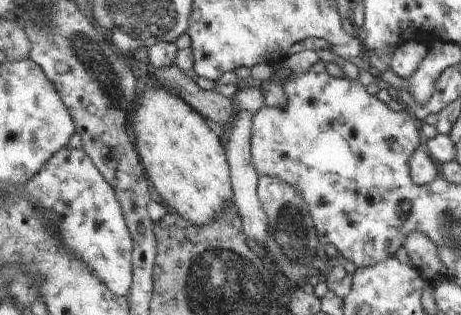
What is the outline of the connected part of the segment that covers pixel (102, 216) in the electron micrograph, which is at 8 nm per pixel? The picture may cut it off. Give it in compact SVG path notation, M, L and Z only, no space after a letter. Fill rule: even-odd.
M82 147L61 148L24 188L41 213L45 217L50 217L59 226L59 233L65 245L70 247L77 257L84 259L114 294L128 298L133 288L134 241L114 187L104 178L90 155Z

